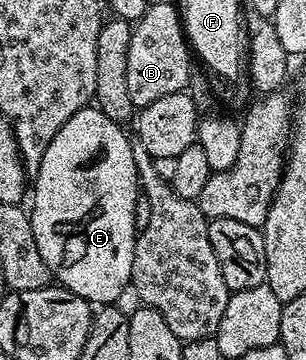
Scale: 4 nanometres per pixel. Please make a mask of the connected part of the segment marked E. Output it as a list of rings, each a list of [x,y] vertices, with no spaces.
[[[89,106],[78,110],[78,114],[74,114],[66,122],[66,126],[62,126],[62,130],[58,130],[58,134],[54,134],[54,142],[50,142],[50,146],[46,146],[46,154],[42,154],[42,166],[38,166],[38,174],[34,178],[36,189],[31,189],[30,200],[32,196],[32,208],[30,207],[30,215],[32,218],[32,229],[34,230],[34,242],[38,242],[38,250],[42,254],[42,262],[46,262],[46,266],[52,272],[52,279],[61,288],[69,288],[74,294],[78,294],[83,300],[88,301],[93,306],[112,306],[117,303],[116,300],[124,292],[124,287],[129,287],[132,279],[131,267],[134,266],[134,250],[136,237],[138,235],[134,226],[134,202],[138,195],[137,174],[135,170],[134,157],[131,153],[131,142],[129,133],[124,133],[125,129],[119,124],[115,124],[110,118],[106,118],[106,114],[102,114],[100,109],[95,106]]]

